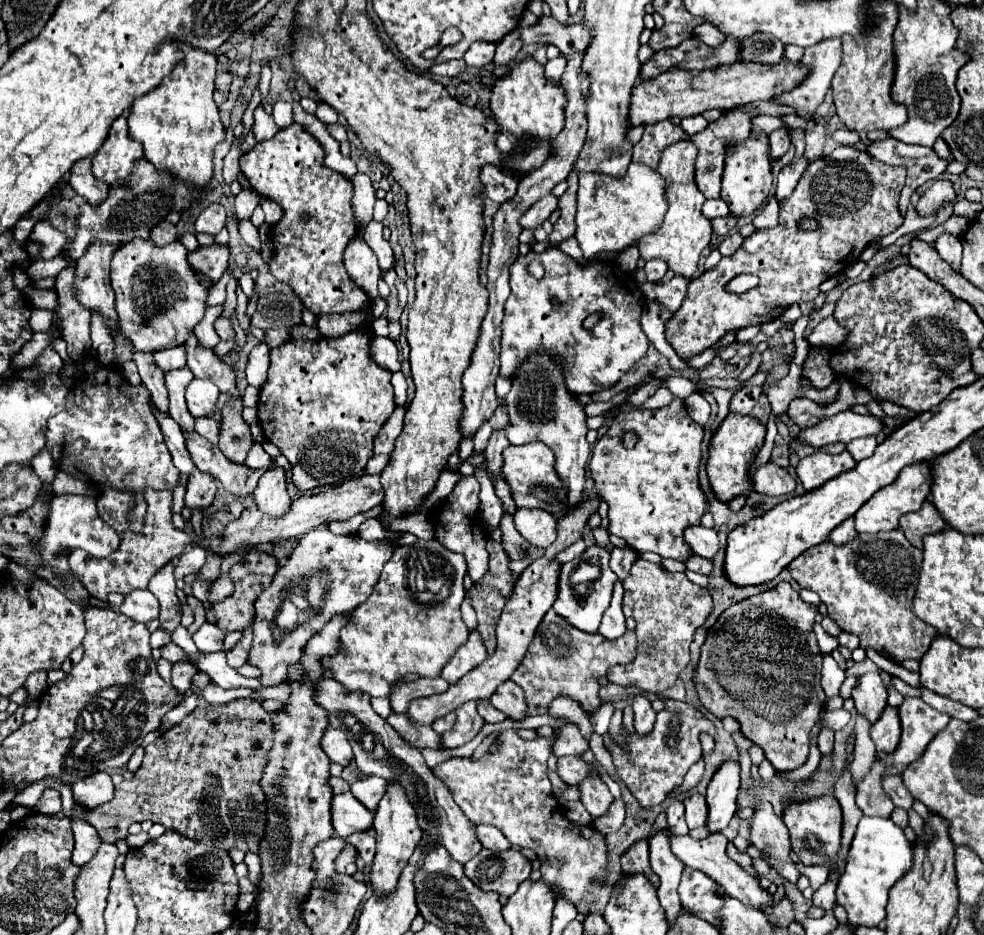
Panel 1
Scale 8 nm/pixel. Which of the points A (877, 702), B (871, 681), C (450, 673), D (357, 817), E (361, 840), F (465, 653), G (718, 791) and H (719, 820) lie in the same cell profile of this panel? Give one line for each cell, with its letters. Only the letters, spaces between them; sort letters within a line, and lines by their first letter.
A B
C F
D
E
G H

